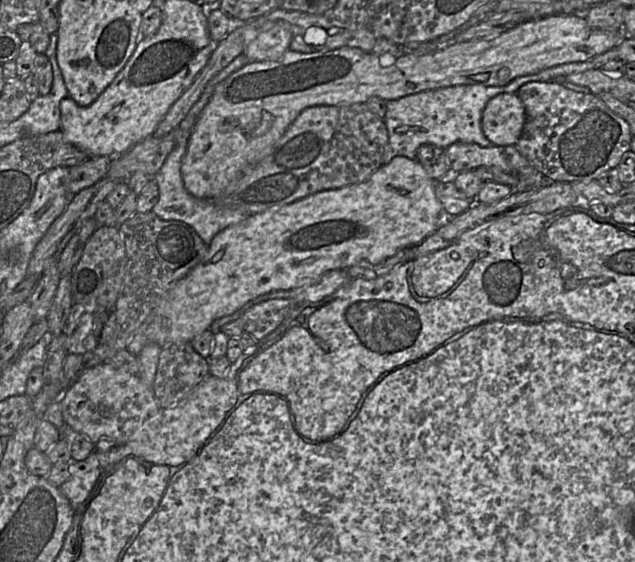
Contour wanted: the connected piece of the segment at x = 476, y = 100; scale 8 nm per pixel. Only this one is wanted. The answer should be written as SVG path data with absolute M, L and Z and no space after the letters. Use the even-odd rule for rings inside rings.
M587 60L557 65L531 75L516 77L505 86L485 86L483 84L466 84L444 87L410 94L399 99L386 101L386 113L383 118L388 131L388 143L382 157L382 165L388 164L394 157L402 156L417 159L417 150L423 144L432 144L446 149L456 142L475 143L482 147L492 146L484 135L481 120L487 102L502 93L516 93L528 82L562 82L573 73L595 69Z

